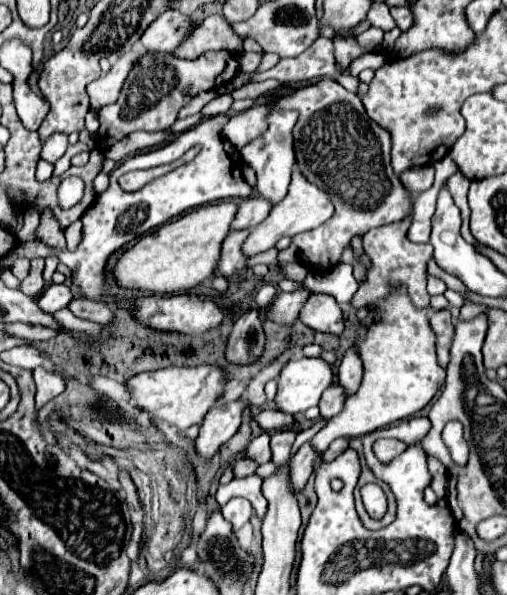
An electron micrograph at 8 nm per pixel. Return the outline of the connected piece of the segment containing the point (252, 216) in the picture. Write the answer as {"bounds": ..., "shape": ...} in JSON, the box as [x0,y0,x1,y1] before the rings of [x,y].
{"bounds":[231,198,271,230],"shape":[[[247,198],[239,204],[237,218],[233,220],[231,230],[251,230],[255,228],[261,220],[267,218],[271,212],[271,204],[263,198]]]}

